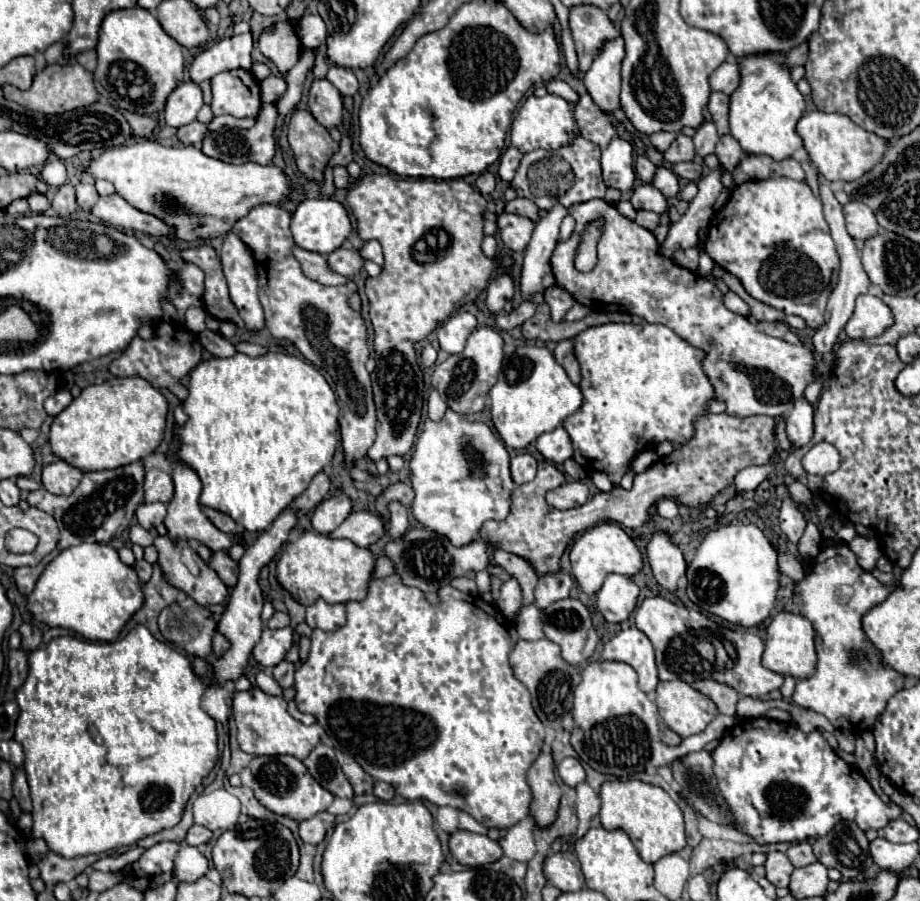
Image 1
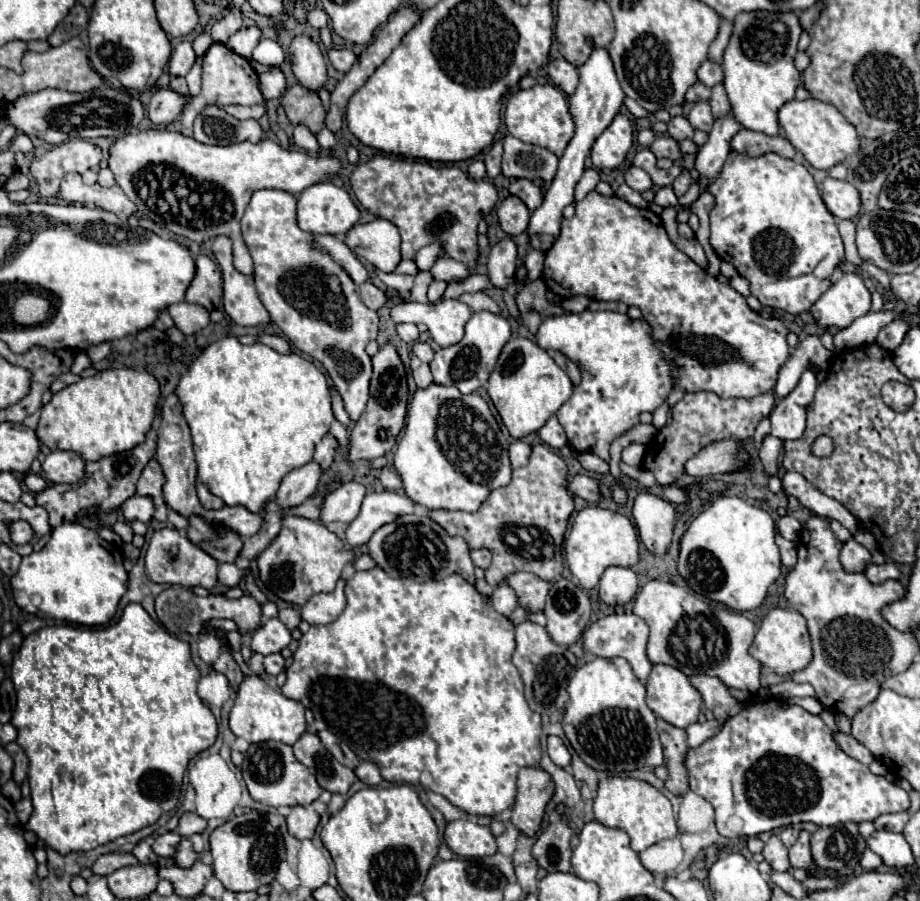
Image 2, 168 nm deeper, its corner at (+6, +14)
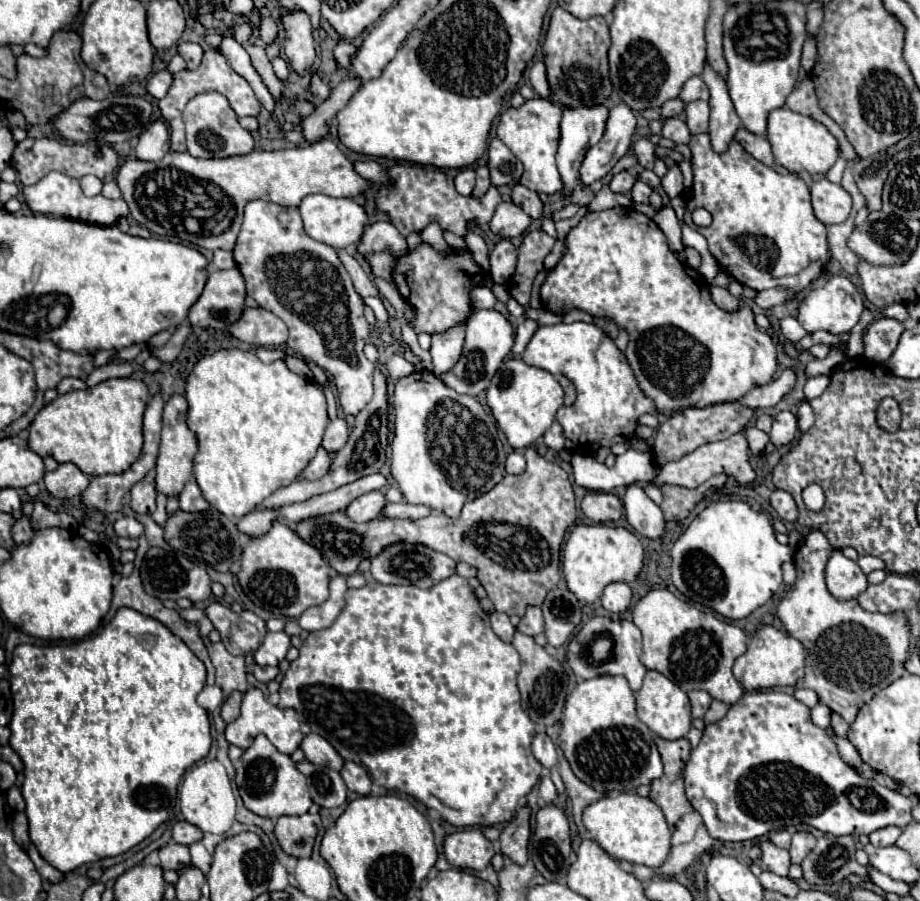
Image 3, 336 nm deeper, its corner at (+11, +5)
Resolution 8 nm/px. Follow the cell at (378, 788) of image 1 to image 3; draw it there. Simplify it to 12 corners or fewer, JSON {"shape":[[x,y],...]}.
{"shape":[[345,761],[341,777],[349,791],[367,795],[373,781],[365,767]]}

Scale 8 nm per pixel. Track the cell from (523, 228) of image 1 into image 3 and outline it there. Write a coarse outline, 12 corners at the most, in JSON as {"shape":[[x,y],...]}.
{"shape":[[501,203],[489,223],[495,235],[521,237],[531,217],[515,203]]}

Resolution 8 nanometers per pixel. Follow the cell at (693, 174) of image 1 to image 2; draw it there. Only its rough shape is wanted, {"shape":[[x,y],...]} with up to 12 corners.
{"shape":[[668,136],[650,144],[658,158],[680,160],[678,142]]}

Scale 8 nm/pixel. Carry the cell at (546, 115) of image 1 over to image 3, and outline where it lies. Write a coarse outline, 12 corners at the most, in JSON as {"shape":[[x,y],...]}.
{"shape":[[535,97],[499,117],[497,137],[525,167],[519,183],[563,189],[559,105]]}

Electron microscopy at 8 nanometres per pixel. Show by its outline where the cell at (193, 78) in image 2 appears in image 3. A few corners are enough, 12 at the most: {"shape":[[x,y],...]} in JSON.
{"shape":[[179,43],[177,53],[189,69],[197,69],[203,49],[197,43]]}

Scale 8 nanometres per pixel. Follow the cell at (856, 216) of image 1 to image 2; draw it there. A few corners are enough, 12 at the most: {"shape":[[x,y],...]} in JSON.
{"shape":[[826,178],[822,200],[840,220],[860,214],[860,192],[846,180]]}

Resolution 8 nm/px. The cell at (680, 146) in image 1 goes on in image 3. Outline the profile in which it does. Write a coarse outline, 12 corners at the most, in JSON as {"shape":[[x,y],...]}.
{"shape":[[683,119],[663,123],[663,137],[689,143],[691,133]]}

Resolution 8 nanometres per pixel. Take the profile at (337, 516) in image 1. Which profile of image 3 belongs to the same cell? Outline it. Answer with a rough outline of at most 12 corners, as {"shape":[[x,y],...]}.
{"shape":[[371,491],[347,507],[355,523],[377,519],[387,505],[381,491]]}

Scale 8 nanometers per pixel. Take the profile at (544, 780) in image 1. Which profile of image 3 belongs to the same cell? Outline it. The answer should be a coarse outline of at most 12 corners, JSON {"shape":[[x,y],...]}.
{"shape":[[529,807],[501,831],[499,853],[525,865],[529,835]]}

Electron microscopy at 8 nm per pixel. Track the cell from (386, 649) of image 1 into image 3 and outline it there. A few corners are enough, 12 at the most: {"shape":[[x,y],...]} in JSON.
{"shape":[[467,579],[367,583],[279,707],[453,827],[541,777]]}

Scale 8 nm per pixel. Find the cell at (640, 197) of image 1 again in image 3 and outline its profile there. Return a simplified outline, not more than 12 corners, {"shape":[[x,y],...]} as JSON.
{"shape":[[619,171],[609,181],[613,193],[631,191],[635,177]]}

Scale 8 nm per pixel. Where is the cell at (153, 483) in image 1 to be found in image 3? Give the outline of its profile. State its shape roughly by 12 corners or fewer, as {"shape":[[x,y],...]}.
{"shape":[[145,475],[131,489],[135,513],[155,511],[155,479]]}

